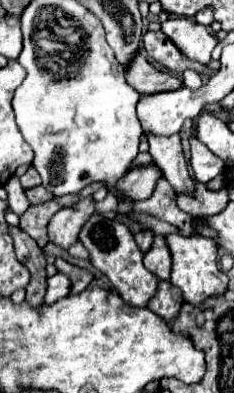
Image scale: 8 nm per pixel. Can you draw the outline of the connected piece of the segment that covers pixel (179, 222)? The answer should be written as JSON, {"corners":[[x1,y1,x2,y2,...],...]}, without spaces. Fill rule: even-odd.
{"corners":[[161,178,157,182,157,188,155,188,151,198,141,200,141,202,133,202,133,210,135,212,147,212,147,214,151,214,151,216,155,216,159,220,165,220,165,222,177,226,179,234,191,236,191,230,189,230,191,216,185,214,183,210,179,210,177,194,175,194,175,190,169,186,169,182,165,178]]}

